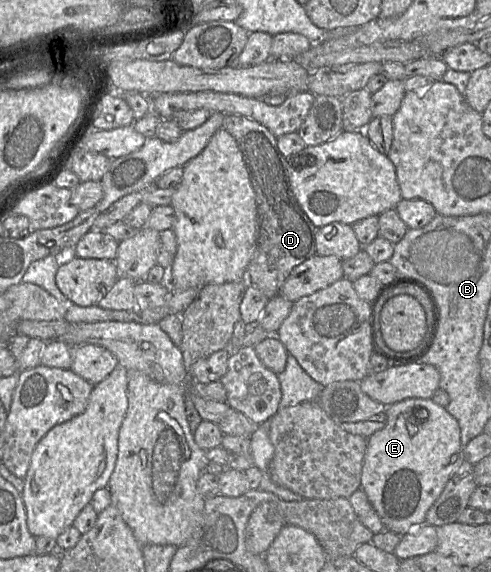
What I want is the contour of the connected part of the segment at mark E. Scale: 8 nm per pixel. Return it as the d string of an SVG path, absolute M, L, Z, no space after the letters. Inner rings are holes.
M410 398L392 409L386 409L386 415L385 427L367 438L361 489L385 529L405 535L410 530L427 524L427 511L464 461L460 427L445 407L430 398ZM418 408L428 410L426 420L417 419L415 411Z

